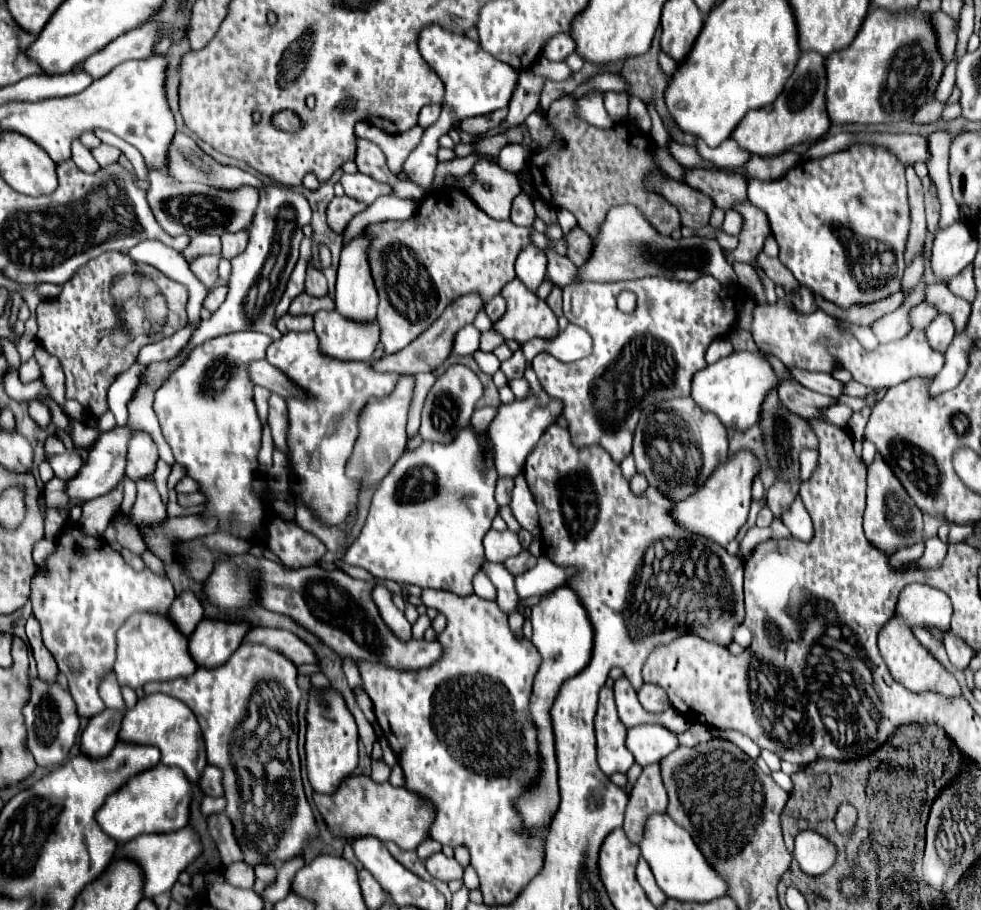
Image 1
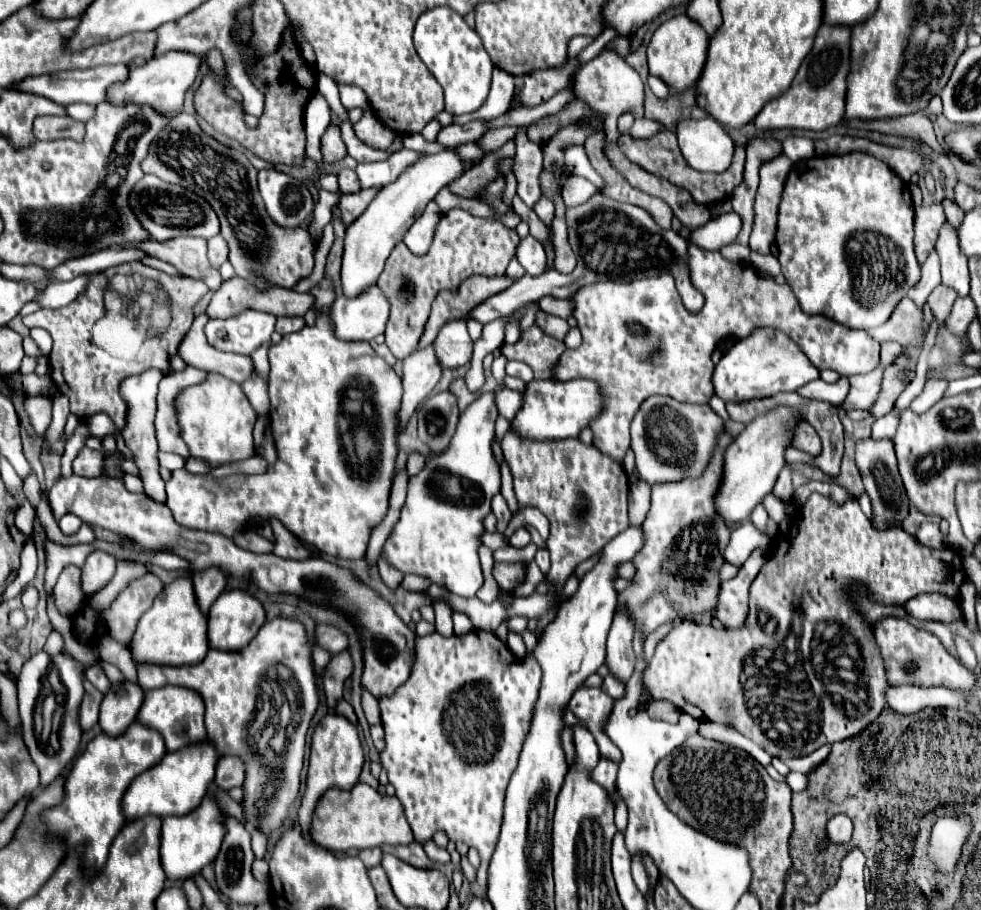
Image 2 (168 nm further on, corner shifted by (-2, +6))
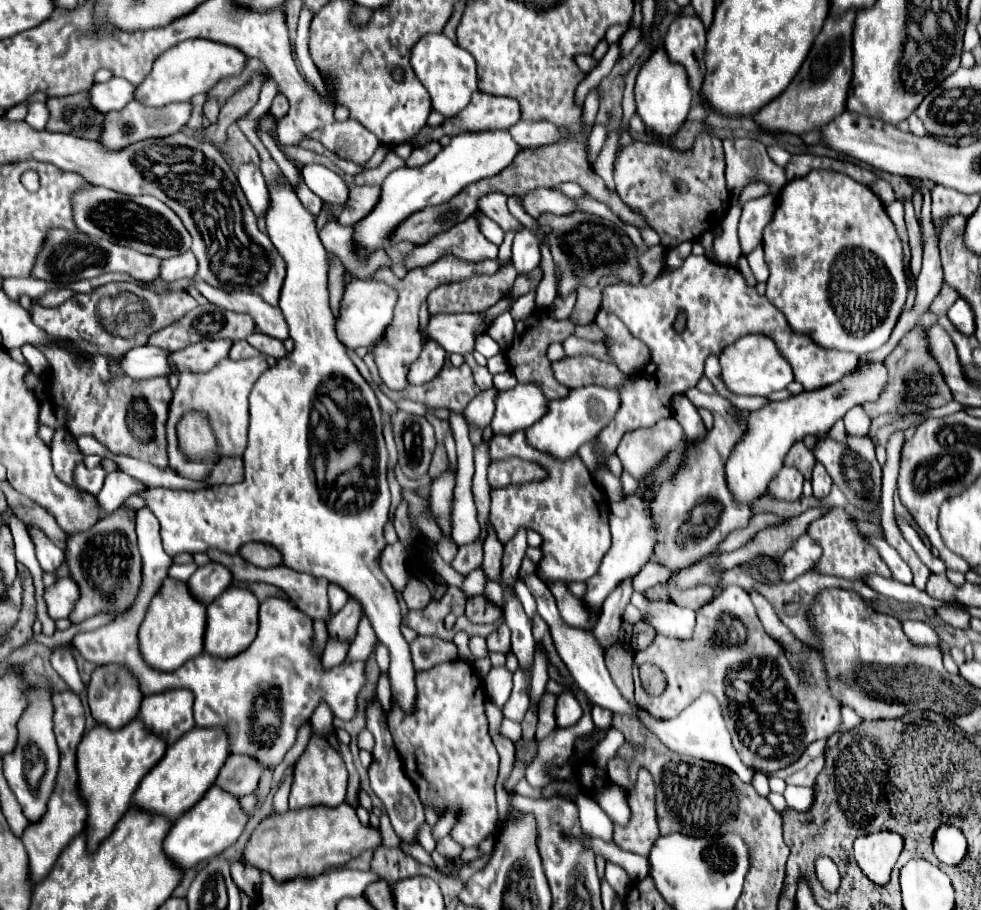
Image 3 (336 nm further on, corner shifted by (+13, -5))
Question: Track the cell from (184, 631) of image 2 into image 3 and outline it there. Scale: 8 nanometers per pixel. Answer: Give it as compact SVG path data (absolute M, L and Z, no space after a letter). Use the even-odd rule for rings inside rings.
M166 578L158 594L152 598L146 610L146 618L140 626L138 632L140 650L144 660L152 668L172 672L190 658L204 652L204 632L206 632L206 604L192 594L186 582Z

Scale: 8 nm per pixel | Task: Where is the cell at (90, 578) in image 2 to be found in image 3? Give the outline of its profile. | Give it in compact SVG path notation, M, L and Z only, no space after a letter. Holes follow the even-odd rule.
M60 578L44 592L46 610L52 620L68 618L76 600L78 600L78 586L74 584L72 578Z

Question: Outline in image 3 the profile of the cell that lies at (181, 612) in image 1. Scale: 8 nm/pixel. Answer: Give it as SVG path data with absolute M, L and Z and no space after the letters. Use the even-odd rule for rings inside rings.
M210 562L192 574L188 584L196 598L210 604L216 596L220 596L232 584L232 578L234 578L232 572L224 564Z

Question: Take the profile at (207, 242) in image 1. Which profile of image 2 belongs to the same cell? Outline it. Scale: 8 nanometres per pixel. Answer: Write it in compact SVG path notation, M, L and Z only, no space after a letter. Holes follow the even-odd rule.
M175 237L169 241L145 241L137 245L151 257L167 261L179 269L181 275L201 279L209 289L219 289L221 275L211 267L207 257L207 239L203 237Z

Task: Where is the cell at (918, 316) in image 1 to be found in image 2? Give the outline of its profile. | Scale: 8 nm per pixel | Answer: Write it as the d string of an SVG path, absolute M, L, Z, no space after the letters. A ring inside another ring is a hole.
M937 285L933 289L933 293L929 295L927 299L927 307L931 311L931 315L937 319L937 323L943 323L943 319L949 315L951 311L951 305L955 303L957 299L957 291L951 289L951 287L945 287L945 285Z

